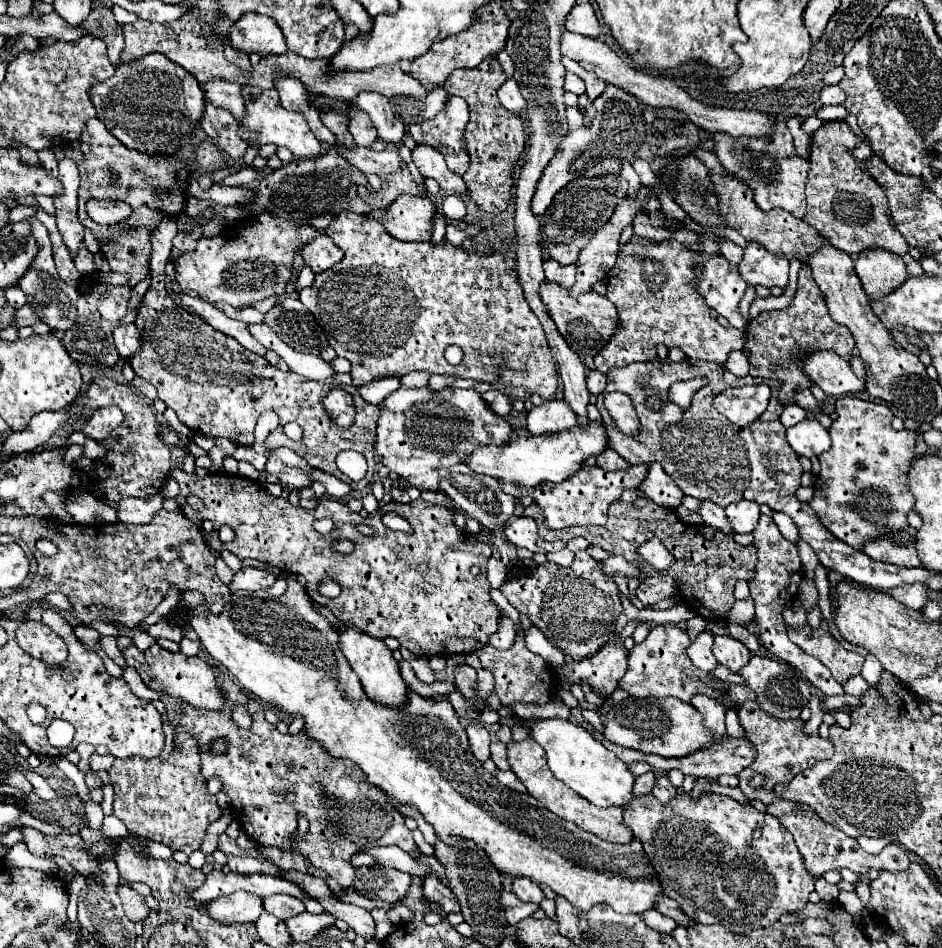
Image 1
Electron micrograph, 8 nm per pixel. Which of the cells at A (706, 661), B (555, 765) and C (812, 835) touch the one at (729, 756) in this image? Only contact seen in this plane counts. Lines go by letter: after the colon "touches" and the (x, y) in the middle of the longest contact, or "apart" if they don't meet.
A: apart
B: touches (608, 749)
C: apart

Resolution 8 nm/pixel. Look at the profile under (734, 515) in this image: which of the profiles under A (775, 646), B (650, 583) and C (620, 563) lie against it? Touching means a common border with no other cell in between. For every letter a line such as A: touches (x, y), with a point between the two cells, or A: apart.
A: touches (756, 523)
B: apart
C: apart

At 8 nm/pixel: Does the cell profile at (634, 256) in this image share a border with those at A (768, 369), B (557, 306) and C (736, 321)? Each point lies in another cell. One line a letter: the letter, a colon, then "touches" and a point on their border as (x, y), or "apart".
A: touches (744, 339)
B: touches (616, 325)
C: touches (696, 279)

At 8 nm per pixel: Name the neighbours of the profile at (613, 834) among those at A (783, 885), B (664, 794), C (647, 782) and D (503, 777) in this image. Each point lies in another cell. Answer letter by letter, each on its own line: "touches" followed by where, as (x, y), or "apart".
A: touches (626, 824)
B: apart
C: apart
D: touches (519, 779)

